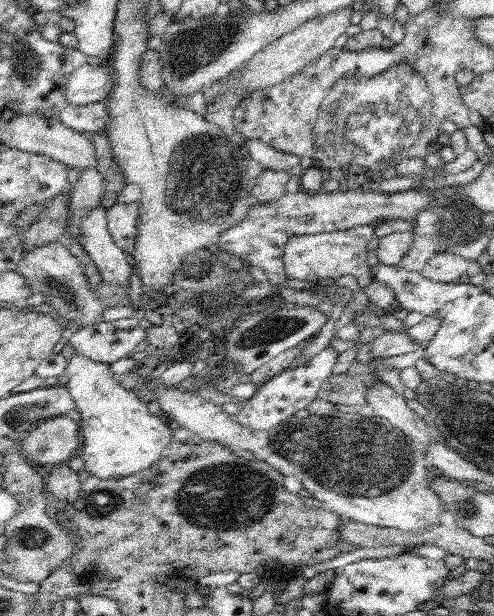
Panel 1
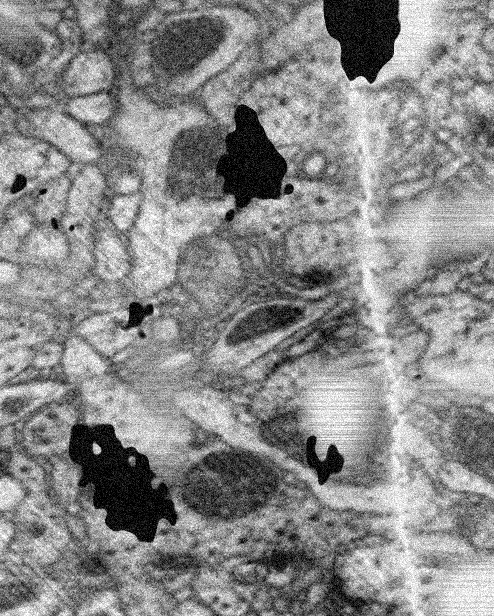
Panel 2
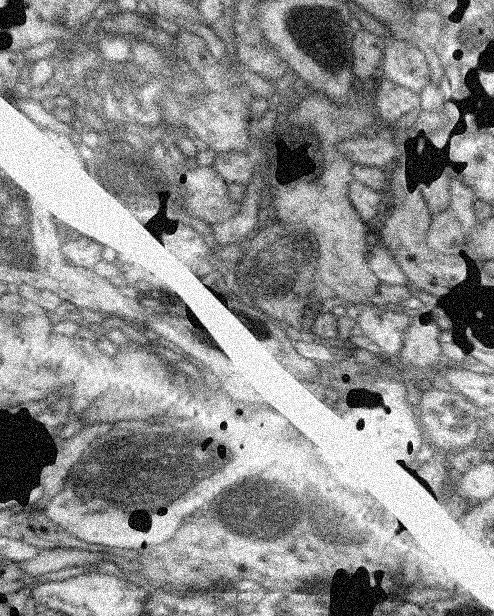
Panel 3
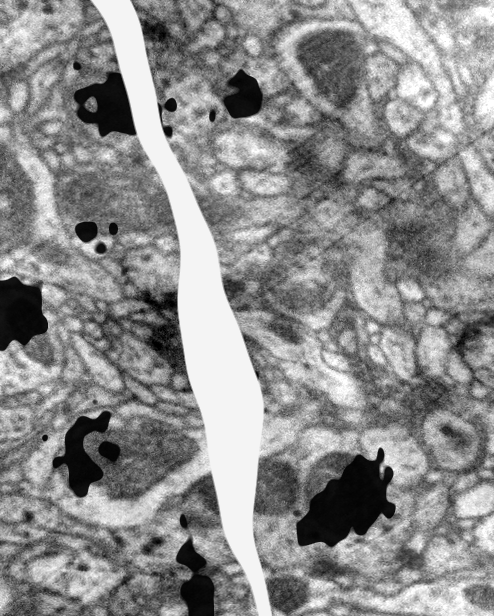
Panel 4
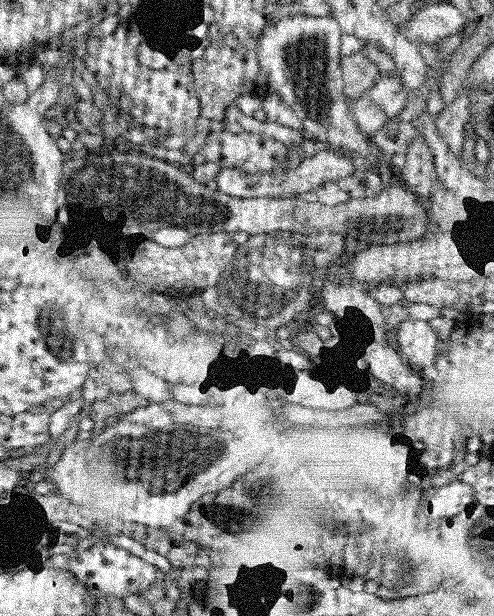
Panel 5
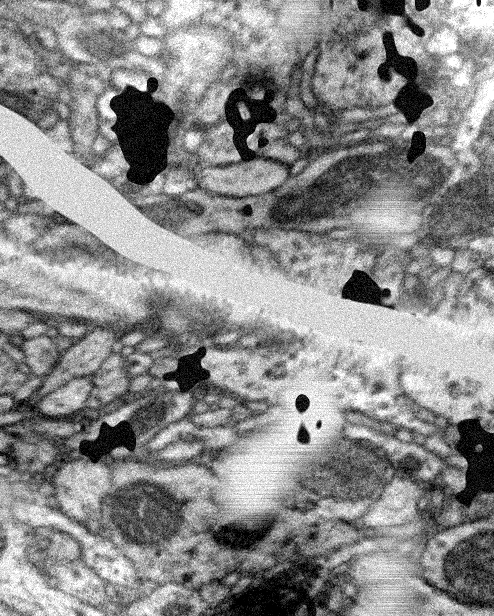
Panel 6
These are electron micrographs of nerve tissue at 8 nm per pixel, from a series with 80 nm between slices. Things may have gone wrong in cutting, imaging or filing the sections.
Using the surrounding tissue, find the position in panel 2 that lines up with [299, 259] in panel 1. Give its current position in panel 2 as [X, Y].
[299, 249]

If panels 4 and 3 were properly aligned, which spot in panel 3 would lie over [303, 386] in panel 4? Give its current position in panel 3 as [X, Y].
[253, 403]

